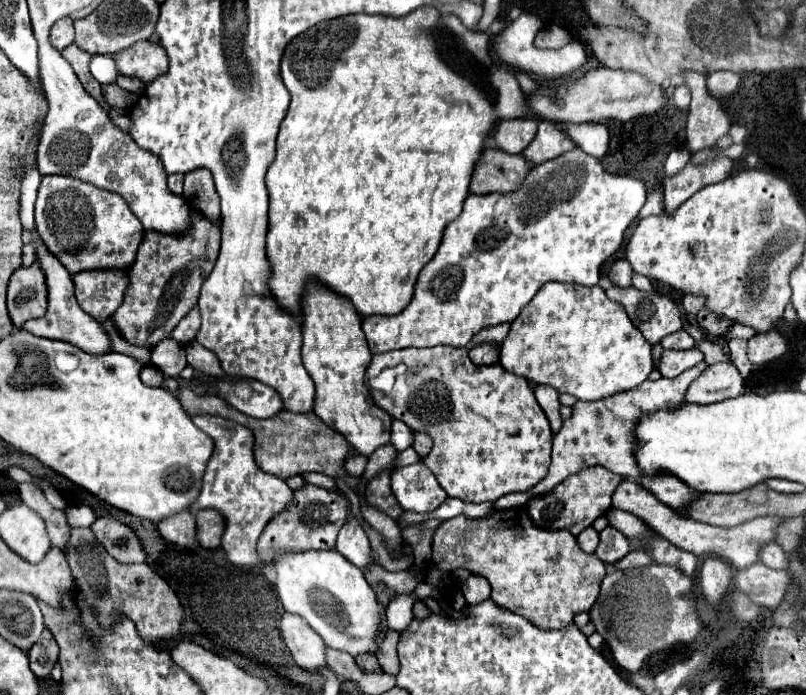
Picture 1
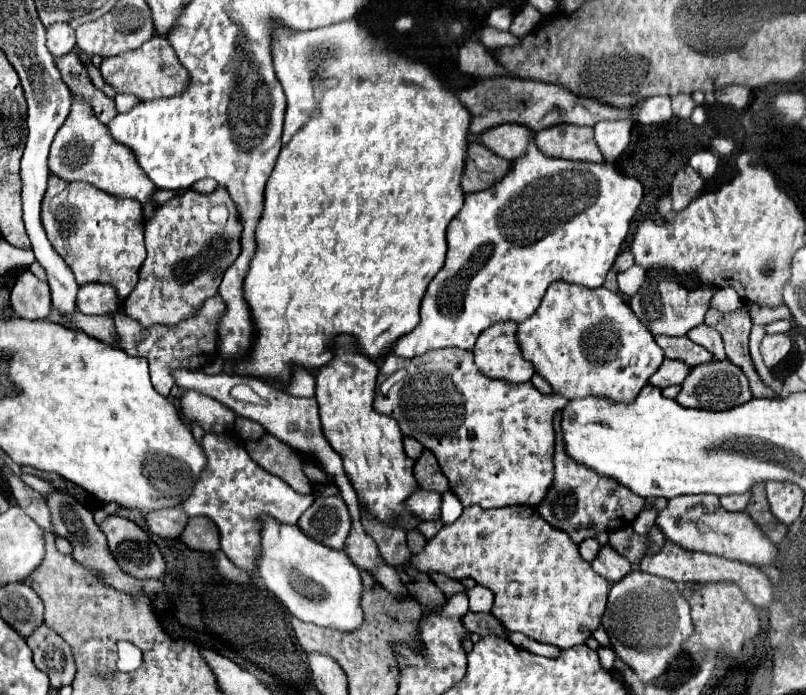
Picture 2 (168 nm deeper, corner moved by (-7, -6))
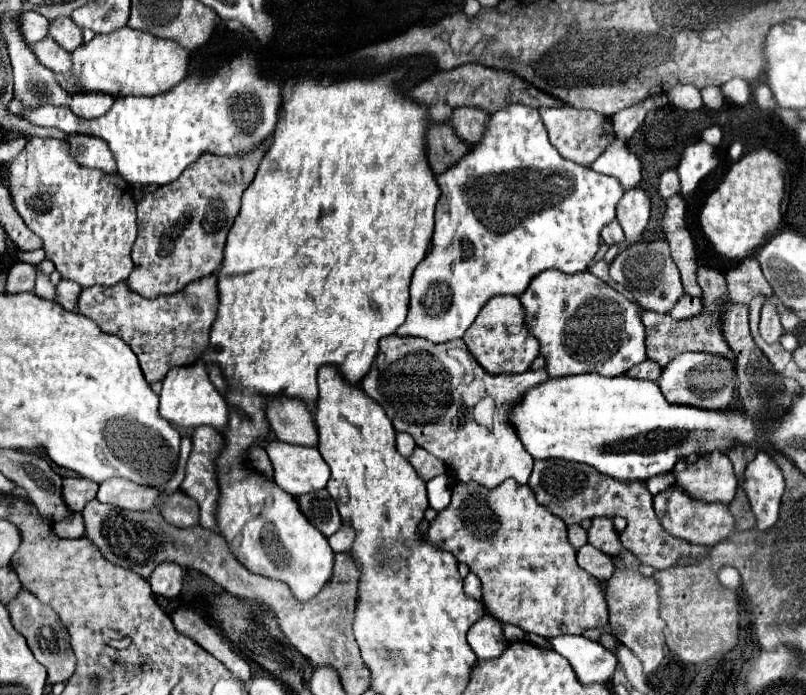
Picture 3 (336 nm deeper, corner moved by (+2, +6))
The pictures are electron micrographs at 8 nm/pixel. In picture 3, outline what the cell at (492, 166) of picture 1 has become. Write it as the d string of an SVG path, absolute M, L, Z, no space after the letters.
M431 124L427 132L427 154L429 154L429 164L437 176L455 166L469 150L471 146L455 134L453 126Z

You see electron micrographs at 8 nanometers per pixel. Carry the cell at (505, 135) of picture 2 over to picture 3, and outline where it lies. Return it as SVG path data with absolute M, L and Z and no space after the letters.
M457 108L451 116L451 126L459 134L459 138L469 144L479 144L487 124L489 124L489 114L477 108Z

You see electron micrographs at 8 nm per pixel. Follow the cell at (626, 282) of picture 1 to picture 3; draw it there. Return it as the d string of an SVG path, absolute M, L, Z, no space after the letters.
M613 220L611 224L607 224L607 228L603 228L603 232L601 232L601 238L603 238L603 242L607 246L613 246L613 244L623 242L623 230L621 230L619 222Z

